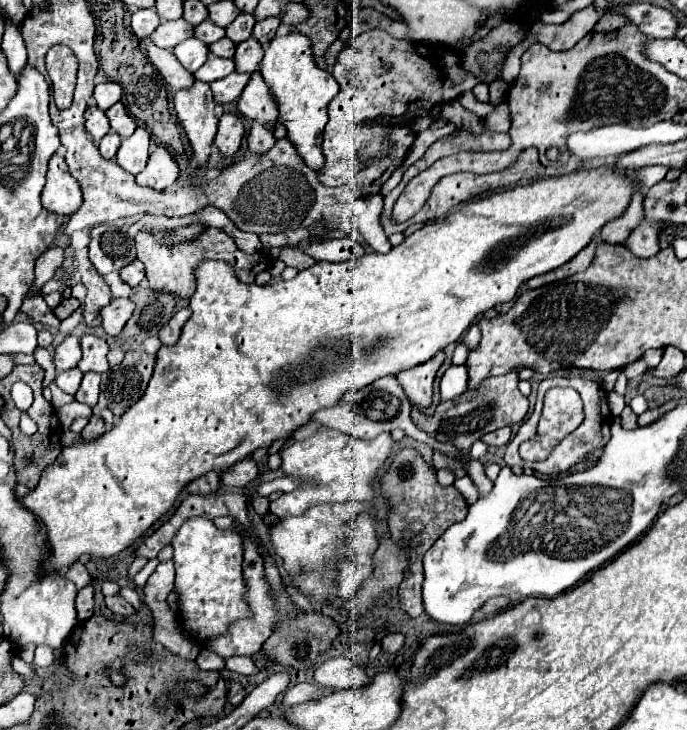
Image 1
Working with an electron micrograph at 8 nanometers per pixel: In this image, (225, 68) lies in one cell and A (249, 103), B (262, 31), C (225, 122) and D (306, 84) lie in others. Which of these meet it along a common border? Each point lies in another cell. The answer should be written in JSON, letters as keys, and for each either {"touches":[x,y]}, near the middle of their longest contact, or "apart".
{"A":"apart","B":"apart","C":"apart","D":"apart"}

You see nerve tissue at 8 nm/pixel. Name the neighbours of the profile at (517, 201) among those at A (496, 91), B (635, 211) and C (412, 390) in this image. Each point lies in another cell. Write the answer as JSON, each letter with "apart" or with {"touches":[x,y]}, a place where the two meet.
{"A":"apart","B":{"touches":[619,217]},"C":{"touches":[419,363]}}

